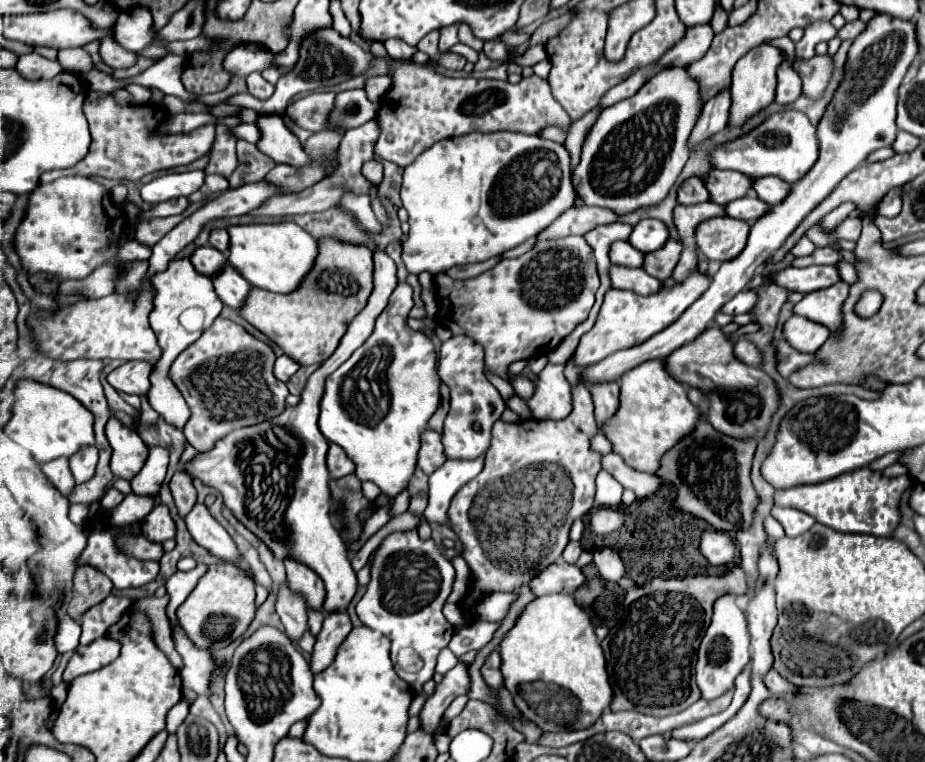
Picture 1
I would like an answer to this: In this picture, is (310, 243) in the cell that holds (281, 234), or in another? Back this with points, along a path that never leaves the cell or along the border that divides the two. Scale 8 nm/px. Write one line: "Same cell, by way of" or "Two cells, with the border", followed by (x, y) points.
Same cell, by way of (295, 239)

